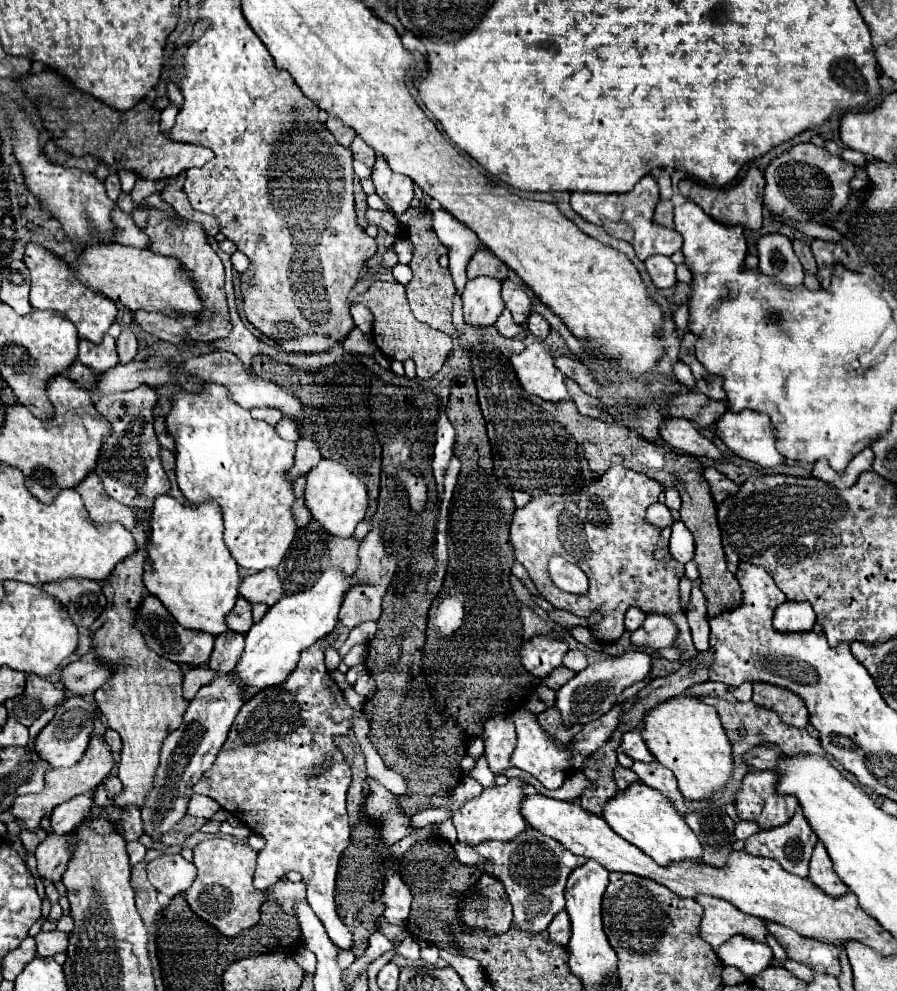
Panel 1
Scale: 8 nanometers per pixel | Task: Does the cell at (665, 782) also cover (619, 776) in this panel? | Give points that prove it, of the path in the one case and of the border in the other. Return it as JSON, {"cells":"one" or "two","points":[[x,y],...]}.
{"cells":"two","points":[[631,768],[632,772],[635,772],[641,778],[641,782]]}

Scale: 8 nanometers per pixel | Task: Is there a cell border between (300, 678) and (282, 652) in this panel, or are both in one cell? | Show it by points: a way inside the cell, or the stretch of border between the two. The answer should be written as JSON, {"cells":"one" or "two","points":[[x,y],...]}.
{"cells":"two","points":[[249,700],[254,694],[284,682],[296,669],[296,664],[300,659],[302,650],[313,646],[317,642],[322,642]]}

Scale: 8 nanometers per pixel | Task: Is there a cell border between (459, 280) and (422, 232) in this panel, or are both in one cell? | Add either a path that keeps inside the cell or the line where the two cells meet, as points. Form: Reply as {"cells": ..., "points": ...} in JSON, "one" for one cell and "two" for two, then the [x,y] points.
{"cells":"two","points":[[448,268],[450,269],[455,284],[456,292]]}

